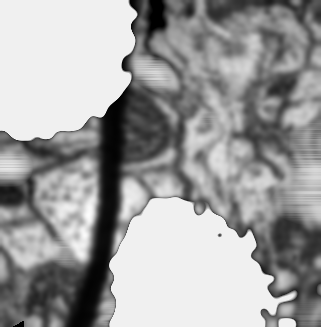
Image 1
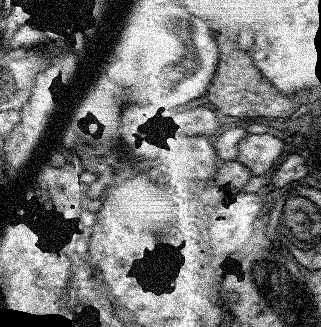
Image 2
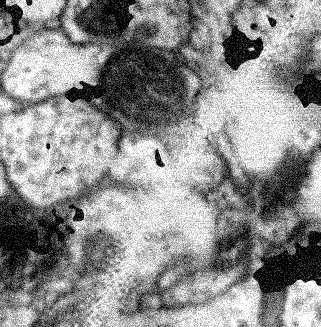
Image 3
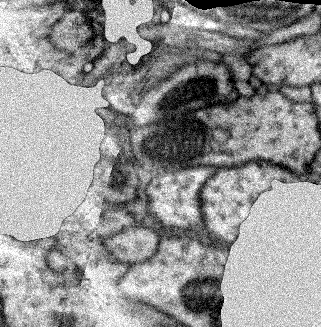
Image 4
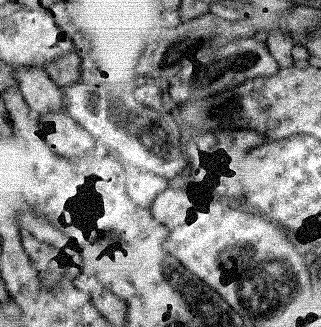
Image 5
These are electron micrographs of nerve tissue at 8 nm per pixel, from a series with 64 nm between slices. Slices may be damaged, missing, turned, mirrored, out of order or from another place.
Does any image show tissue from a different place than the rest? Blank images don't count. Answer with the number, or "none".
2

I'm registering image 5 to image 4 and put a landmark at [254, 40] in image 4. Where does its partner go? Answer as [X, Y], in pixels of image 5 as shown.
[302, 14]

